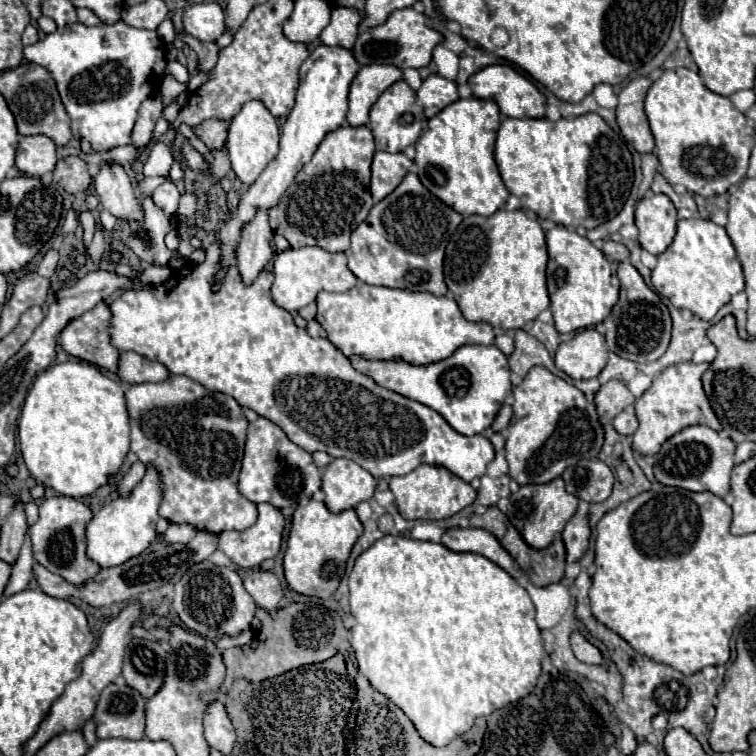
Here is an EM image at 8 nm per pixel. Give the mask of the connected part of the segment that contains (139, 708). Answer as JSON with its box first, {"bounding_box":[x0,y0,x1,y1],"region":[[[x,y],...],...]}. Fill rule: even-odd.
{"bounding_box":[94,681,144,739],"region":[[[116,681],[104,687],[94,711],[98,739],[142,739],[144,697],[130,685]]]}

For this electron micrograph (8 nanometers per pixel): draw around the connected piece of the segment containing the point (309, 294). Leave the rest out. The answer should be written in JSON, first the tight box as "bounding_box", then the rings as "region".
{"bounding_box":[272,247,356,311],"region":[[[300,247],[300,249],[286,249],[278,253],[274,261],[274,285],[272,285],[272,299],[278,307],[286,311],[298,311],[308,303],[314,303],[320,291],[342,293],[356,285],[354,273],[346,267],[344,253],[330,253],[320,247]]]}

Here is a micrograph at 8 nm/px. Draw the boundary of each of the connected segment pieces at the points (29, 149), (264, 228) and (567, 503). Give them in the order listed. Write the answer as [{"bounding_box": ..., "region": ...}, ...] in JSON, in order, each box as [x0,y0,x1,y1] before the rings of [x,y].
[{"bounding_box":[16,135,56,177],"region":[[[28,135],[20,137],[16,167],[24,175],[42,177],[48,171],[54,171],[56,165],[56,145],[46,135]]]},{"bounding_box":[236,209,274,283],"region":[[[256,209],[256,215],[242,227],[242,237],[236,253],[238,267],[246,283],[252,283],[252,279],[256,279],[256,275],[272,259],[272,235],[274,231],[268,225],[268,213],[264,209]]]},{"bounding_box":[508,477,578,549],"region":[[[556,477],[550,483],[544,483],[544,485],[524,485],[516,493],[512,493],[510,495],[508,517],[510,517],[512,525],[524,535],[524,541],[530,547],[544,549],[544,547],[548,547],[554,541],[554,537],[558,533],[562,533],[564,525],[576,513],[576,509],[578,509],[578,499],[572,493],[568,493],[564,489],[564,481],[560,477]]]}]

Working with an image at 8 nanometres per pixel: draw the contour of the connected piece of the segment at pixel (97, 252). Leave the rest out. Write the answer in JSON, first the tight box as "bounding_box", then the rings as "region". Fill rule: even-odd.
{"bounding_box":[88,225,106,261],"region":[[[96,225],[96,233],[94,233],[94,239],[92,239],[92,245],[88,247],[88,257],[90,257],[92,261],[100,261],[104,253],[106,253],[104,231],[100,229],[100,225]]]}

